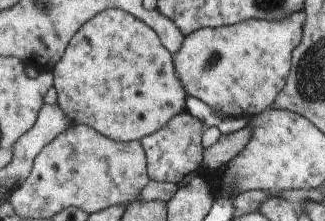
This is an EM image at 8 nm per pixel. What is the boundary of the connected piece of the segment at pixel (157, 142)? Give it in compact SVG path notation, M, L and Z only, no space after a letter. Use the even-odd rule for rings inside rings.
M187 110L169 120L165 127L140 139L146 153L147 171L151 180L178 184L189 172L201 167L203 145L201 136L205 128L200 119Z

